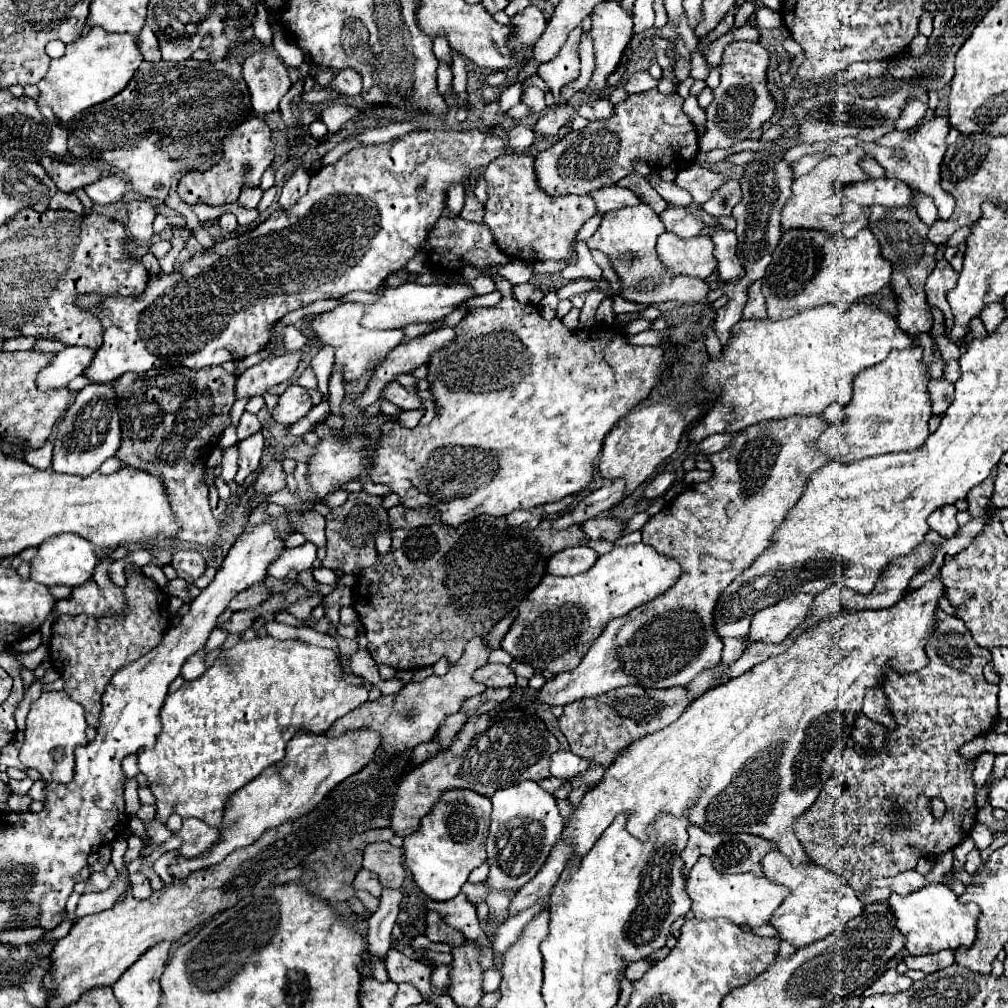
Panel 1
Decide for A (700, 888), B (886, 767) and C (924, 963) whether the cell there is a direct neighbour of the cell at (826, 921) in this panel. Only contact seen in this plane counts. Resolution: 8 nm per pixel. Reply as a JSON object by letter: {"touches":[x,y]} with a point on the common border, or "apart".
{"A":{"touches":[783,899]},"B":{"touches":[837,874]},"C":"apart"}

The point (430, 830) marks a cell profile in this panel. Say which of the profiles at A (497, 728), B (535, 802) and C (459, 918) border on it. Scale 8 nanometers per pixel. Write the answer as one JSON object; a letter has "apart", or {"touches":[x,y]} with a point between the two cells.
{"A":{"touches":[439,799]},"B":{"touches":[488,830]},"C":{"touches":[442,900]}}

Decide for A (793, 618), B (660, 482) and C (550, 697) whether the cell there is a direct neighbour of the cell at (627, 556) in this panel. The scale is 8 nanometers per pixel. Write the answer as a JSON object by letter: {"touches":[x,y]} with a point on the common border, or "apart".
{"A":"apart","B":"apart","C":{"touches":[636,606]}}

